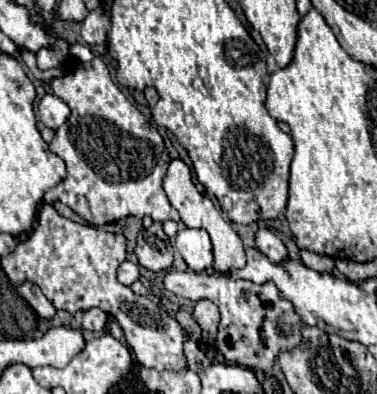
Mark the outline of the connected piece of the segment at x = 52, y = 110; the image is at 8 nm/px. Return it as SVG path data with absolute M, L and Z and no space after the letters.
M45 95L39 103L39 119L45 127L57 131L57 127L61 123L65 123L65 119L69 117L69 107L53 95Z

